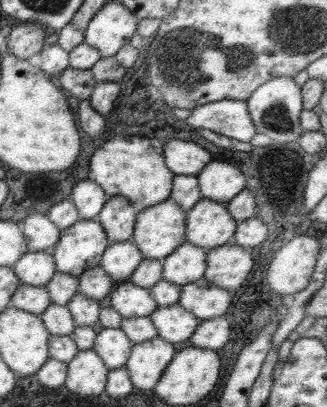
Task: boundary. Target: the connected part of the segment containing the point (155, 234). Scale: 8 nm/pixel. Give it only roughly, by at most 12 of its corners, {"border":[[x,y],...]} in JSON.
{"border":[[167,198],[136,213],[131,240],[163,260],[186,241],[186,212]]}

